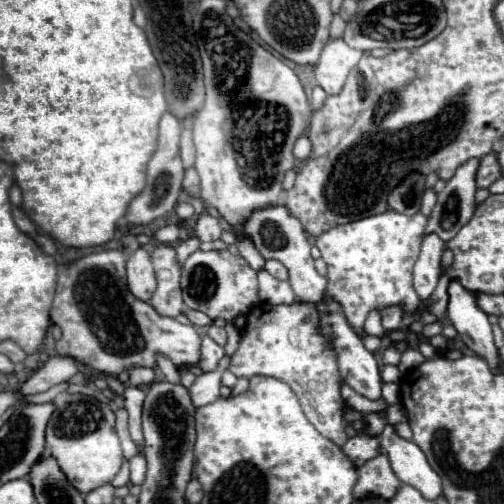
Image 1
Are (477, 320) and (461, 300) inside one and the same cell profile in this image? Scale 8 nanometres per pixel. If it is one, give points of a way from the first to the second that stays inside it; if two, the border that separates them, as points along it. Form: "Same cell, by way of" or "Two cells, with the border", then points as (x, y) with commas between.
Same cell, by way of (467, 310)

